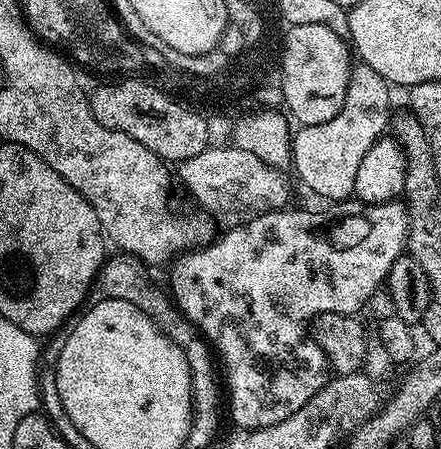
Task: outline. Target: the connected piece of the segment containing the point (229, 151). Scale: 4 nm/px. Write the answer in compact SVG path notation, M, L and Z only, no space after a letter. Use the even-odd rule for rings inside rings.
M210 146L194 158L179 161L178 168L179 187L181 184L192 195L193 202L200 207L197 209L208 214L244 211L248 214L268 214L273 210L287 209L284 207L292 196L292 188L281 169L272 168L250 150L235 146L220 149Z

